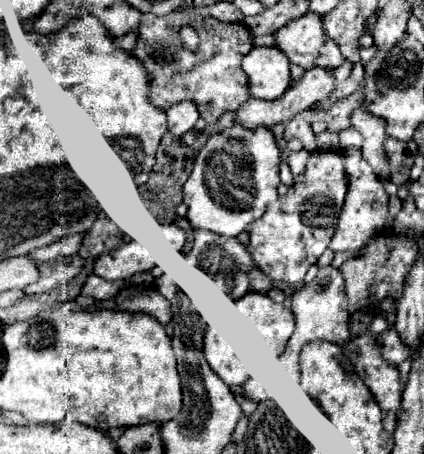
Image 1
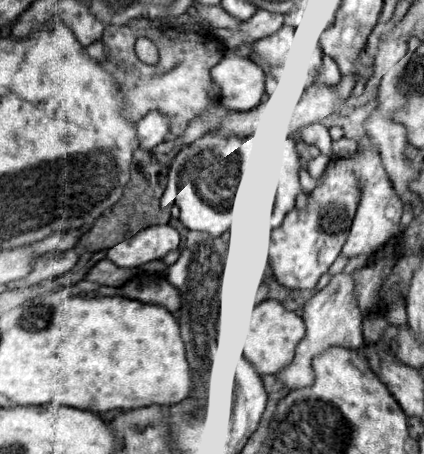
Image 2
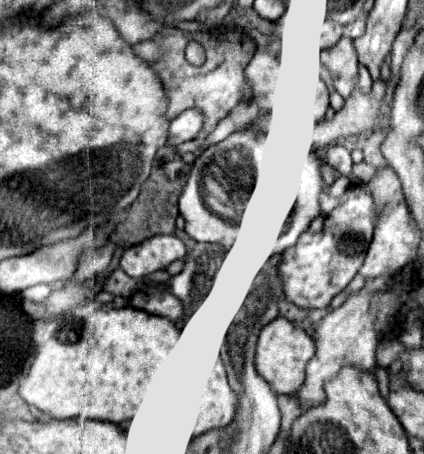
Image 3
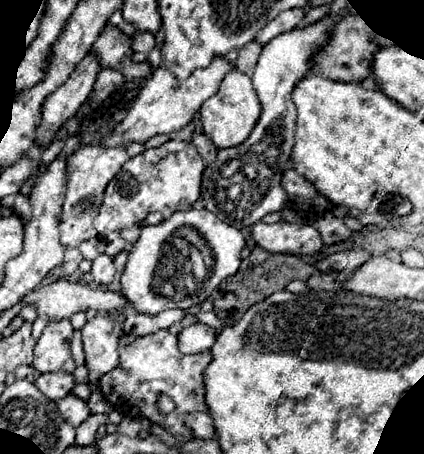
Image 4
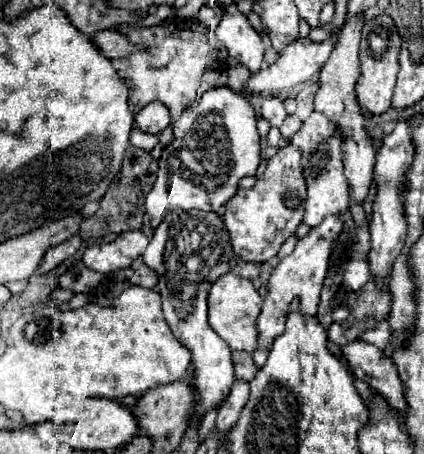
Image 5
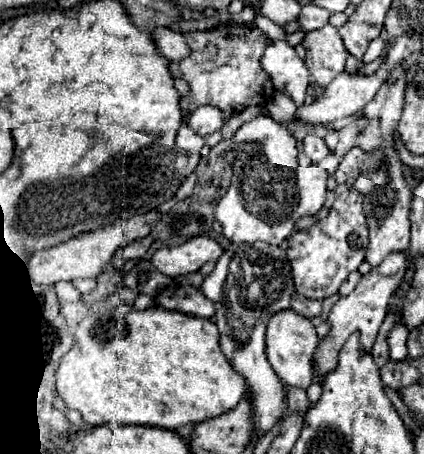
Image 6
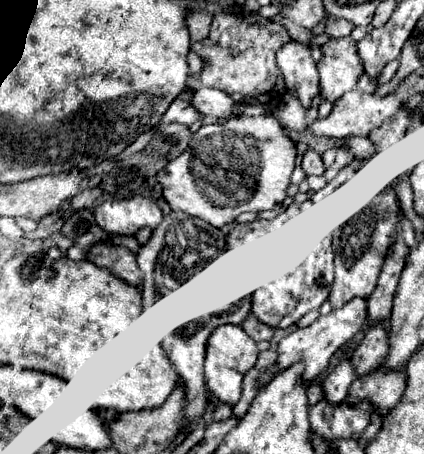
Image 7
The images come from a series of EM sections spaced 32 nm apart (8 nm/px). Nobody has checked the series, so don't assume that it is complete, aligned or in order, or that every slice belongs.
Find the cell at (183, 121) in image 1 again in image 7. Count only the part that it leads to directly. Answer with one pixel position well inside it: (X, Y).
(208, 102)

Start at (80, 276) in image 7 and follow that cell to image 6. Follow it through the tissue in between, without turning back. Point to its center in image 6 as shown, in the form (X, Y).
(155, 367)

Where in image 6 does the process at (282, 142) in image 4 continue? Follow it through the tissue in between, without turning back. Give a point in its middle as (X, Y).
(251, 282)

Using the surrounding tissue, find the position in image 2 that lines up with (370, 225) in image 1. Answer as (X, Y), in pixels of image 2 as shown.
(381, 232)

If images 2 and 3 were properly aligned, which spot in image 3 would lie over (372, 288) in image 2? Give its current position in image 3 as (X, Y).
(388, 312)

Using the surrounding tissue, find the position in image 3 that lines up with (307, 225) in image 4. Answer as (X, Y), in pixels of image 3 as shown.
(141, 276)

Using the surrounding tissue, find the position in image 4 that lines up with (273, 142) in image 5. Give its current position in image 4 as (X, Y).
(116, 241)

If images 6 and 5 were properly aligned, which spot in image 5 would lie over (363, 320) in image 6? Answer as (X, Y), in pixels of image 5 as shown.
(305, 280)

